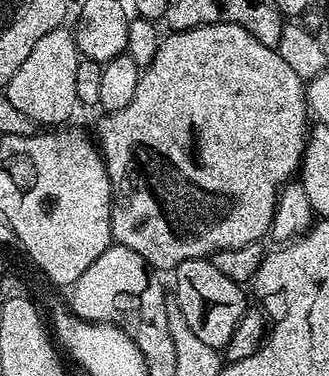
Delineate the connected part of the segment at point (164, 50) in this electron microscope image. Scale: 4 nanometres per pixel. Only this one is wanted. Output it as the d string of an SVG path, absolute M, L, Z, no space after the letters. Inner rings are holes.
M217 23L200 25L196 29L169 32L161 40L158 51L149 65L143 66L134 99L113 113L105 112L100 121L98 148L104 155L104 166L112 188L112 240L115 244L138 251L153 270L175 270L183 261L211 258L213 253L234 247L246 247L246 243L263 242L275 215L276 200L280 189L297 176L304 154L304 142L308 140L310 114L304 94L306 82L283 61L275 49L258 43L250 31L241 25Z

